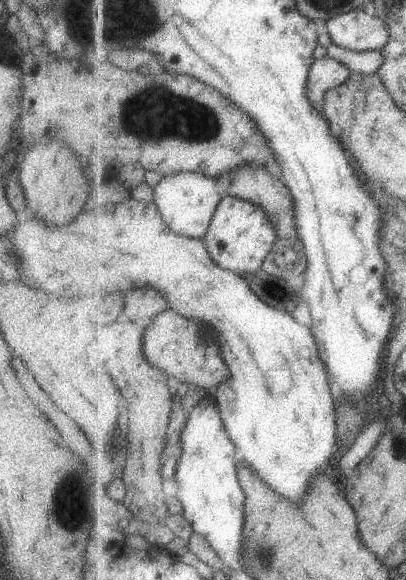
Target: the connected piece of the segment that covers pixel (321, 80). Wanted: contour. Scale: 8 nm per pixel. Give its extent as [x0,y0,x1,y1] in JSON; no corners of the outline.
[307,56,353,114]

